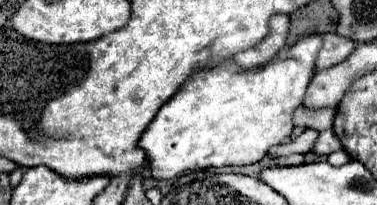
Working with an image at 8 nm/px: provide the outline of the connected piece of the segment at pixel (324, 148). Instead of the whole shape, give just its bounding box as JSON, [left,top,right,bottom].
[310,129,342,155]

